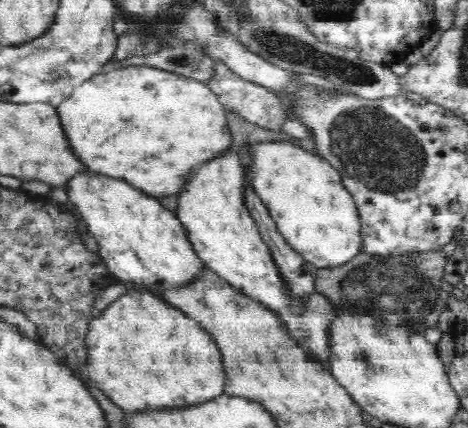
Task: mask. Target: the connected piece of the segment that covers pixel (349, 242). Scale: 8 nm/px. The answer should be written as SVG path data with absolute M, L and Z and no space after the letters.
M270 141L252 144L248 148L248 180L252 191L263 202L264 207L275 221L278 232L285 241L307 262L318 269L341 266L354 259L363 248L360 239L360 219L356 203L343 187L339 172L319 158L317 152L310 152L288 141Z

